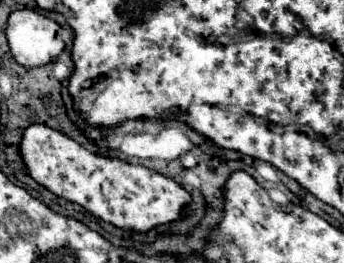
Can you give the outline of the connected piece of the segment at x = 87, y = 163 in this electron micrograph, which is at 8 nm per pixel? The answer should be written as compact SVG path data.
M40 123L24 129L18 147L22 163L36 183L66 201L82 205L94 217L124 231L146 233L164 223L174 223L186 215L192 203L192 195L174 179L120 159L92 155L70 137Z

